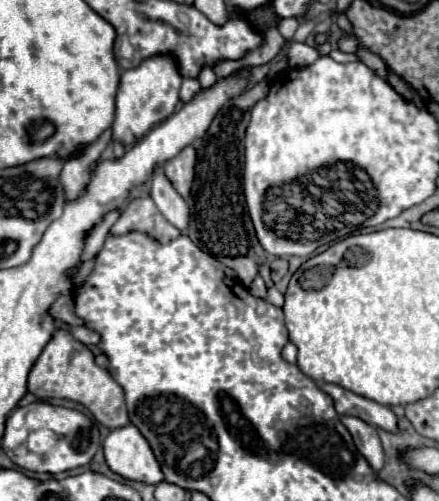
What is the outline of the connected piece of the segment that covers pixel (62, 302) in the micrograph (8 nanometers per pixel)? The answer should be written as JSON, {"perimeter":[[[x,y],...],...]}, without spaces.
{"perimeter":[[[61,295],[51,306],[49,312],[57,320],[62,320],[67,324],[83,326],[85,322],[79,319],[74,311],[73,298],[70,295]]]}

